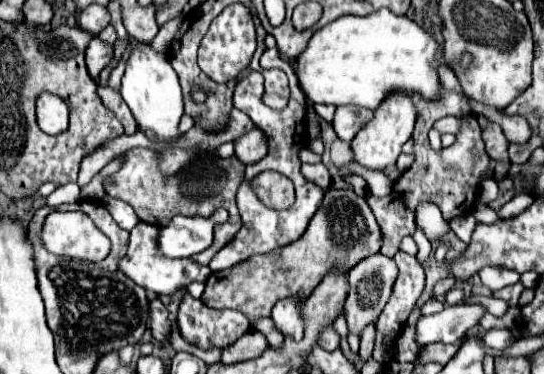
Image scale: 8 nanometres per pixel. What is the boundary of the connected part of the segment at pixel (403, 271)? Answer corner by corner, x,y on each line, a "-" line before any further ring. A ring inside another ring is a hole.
398,252
394,260
398,266
398,278
392,288
392,296
380,314
378,328
380,332
398,336
406,324
408,314
414,308
414,302
424,290
424,270
416,256
410,256
406,252

